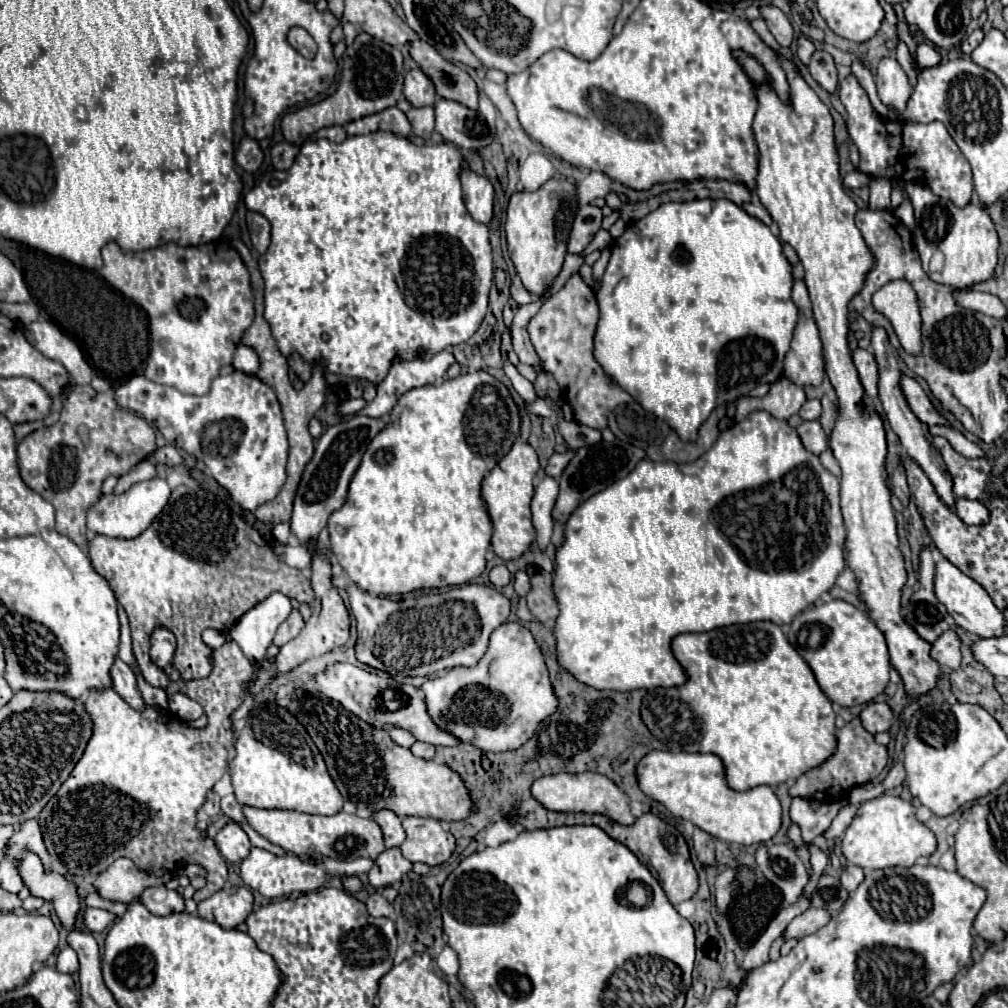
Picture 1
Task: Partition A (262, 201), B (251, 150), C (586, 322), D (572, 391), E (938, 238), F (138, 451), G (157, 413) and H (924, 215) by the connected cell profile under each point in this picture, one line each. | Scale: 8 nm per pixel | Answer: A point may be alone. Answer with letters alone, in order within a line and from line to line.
A
B
C D
E H
F
G

